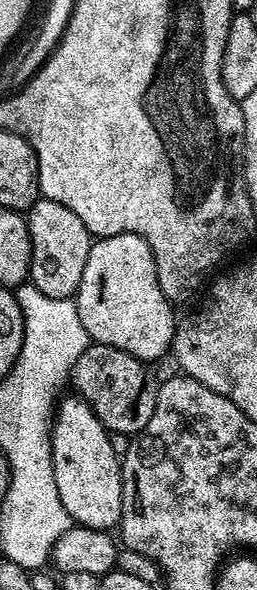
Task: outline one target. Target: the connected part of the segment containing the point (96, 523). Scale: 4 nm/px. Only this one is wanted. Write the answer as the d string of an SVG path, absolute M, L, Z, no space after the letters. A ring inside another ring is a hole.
M69 396L57 403L52 414L50 443L52 444L52 464L56 476L56 492L60 492L60 504L68 512L71 523L87 526L93 530L113 531L122 520L122 464L112 452L110 431L92 412L92 408L77 396Z

